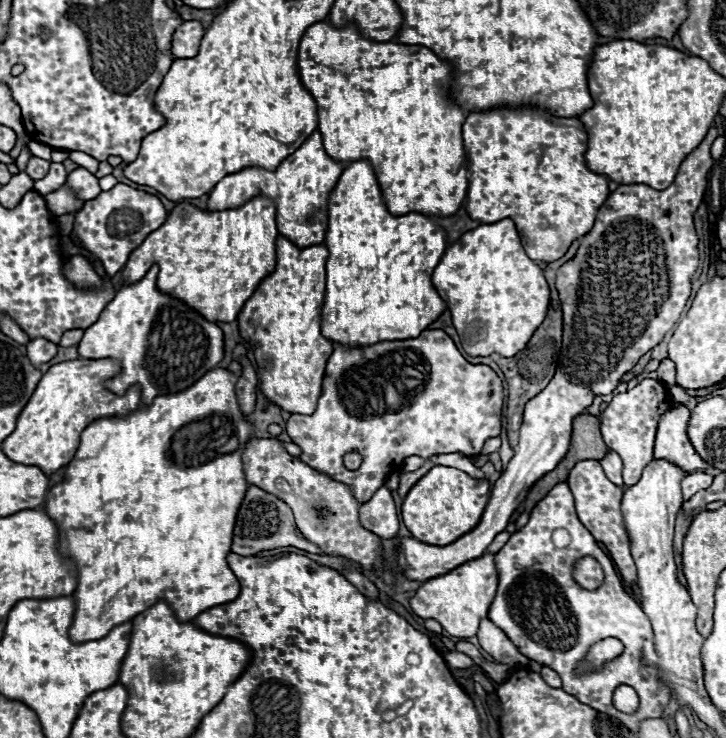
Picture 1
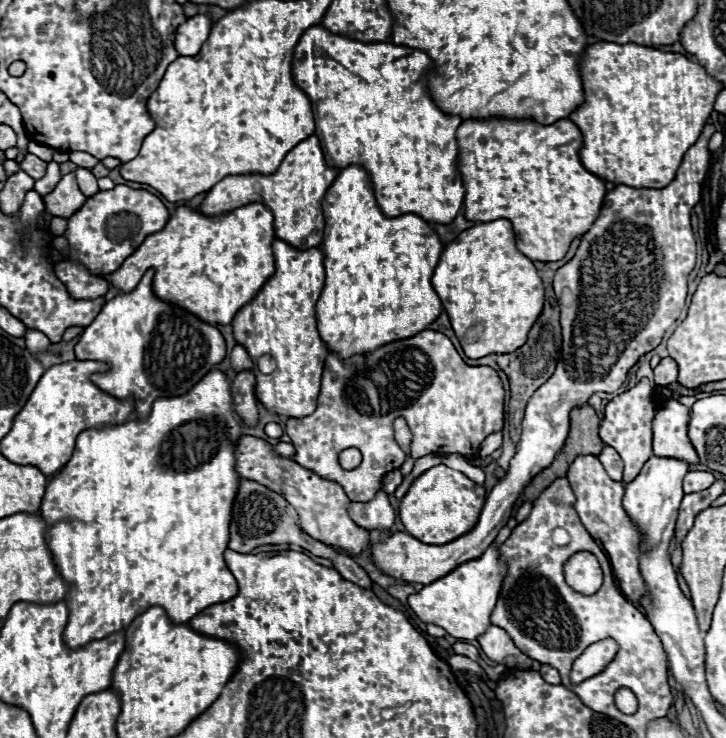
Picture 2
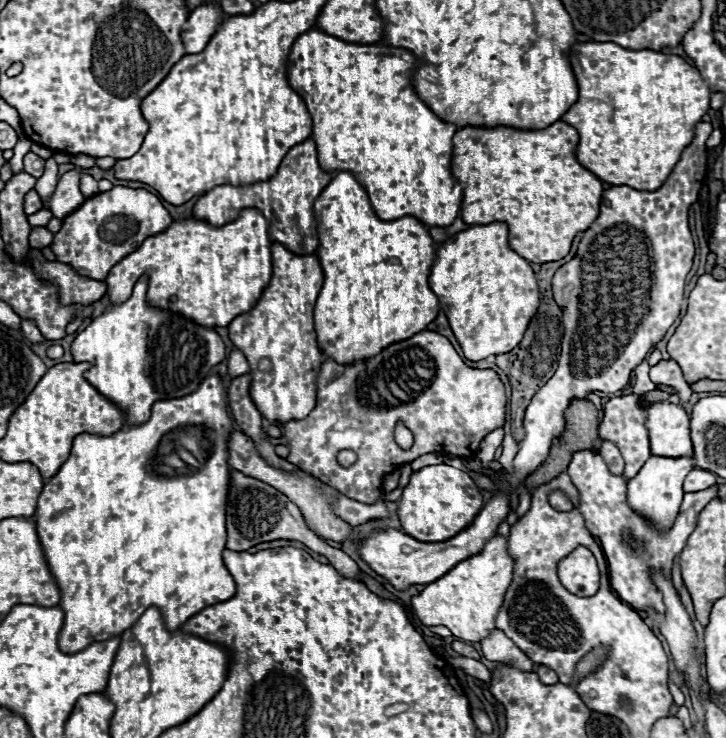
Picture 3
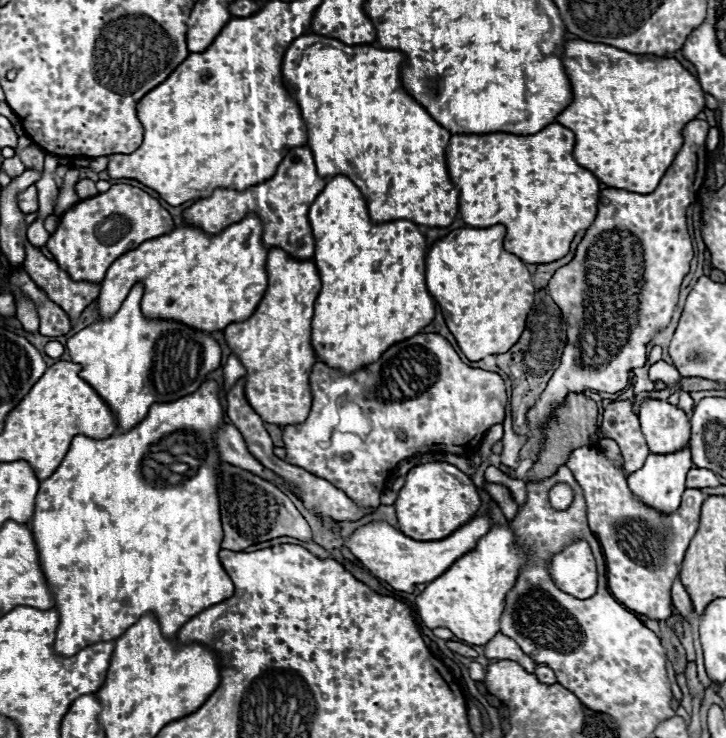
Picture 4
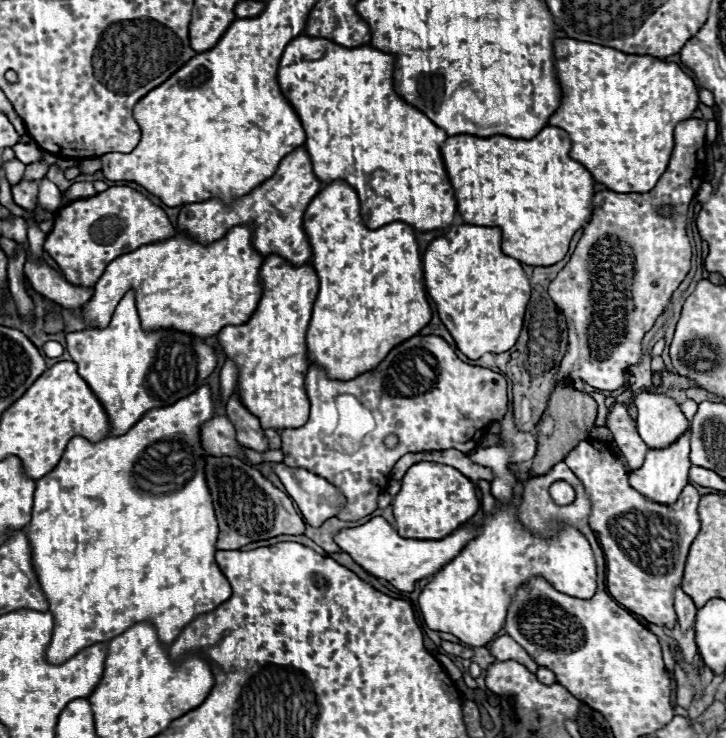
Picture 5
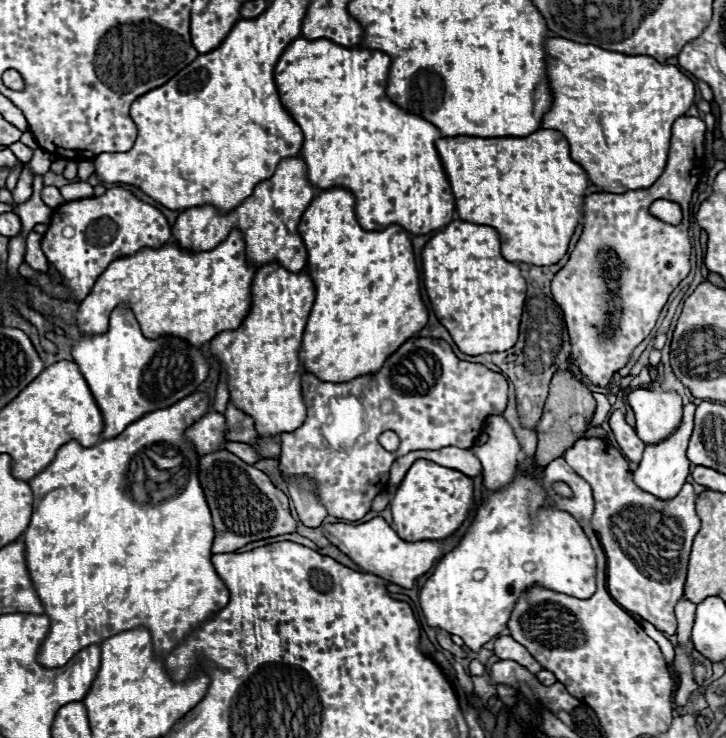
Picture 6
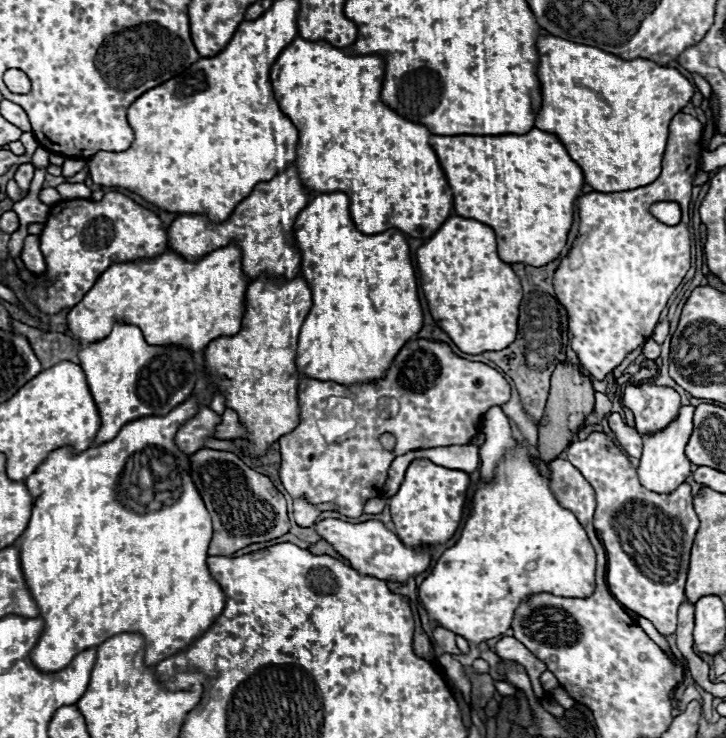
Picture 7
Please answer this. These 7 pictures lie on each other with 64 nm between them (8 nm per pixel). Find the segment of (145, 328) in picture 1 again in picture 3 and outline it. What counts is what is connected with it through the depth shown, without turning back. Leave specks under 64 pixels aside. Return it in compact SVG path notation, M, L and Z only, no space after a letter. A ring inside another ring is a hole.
M142 276L126 302L104 310L104 314L92 320L70 344L74 362L92 364L84 372L84 378L122 410L126 426L146 422L152 404L158 400L192 394L208 372L226 356L224 342L218 340L212 328L148 306L146 288L148 276Z

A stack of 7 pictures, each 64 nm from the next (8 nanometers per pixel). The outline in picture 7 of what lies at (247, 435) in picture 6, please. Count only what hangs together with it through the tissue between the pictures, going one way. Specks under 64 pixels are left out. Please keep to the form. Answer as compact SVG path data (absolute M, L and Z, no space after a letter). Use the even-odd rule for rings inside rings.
M226 410L222 414L222 422L216 426L214 438L230 440L230 438L244 438L244 434L246 434L246 428L238 422L236 412L234 410Z

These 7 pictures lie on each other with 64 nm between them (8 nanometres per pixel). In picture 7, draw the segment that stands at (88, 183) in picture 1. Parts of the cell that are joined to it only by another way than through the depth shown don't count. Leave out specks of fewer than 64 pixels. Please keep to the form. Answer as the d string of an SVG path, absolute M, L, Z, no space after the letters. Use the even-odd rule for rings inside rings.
M60 184L56 186L62 200L74 200L74 198L90 198L90 188L86 184Z

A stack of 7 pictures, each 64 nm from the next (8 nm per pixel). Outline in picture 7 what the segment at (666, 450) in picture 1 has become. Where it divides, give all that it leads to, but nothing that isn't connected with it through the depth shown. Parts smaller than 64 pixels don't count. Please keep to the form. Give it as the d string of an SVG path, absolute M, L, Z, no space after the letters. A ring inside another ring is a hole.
M638 382L624 386L622 404L634 412L636 430L646 434L666 428L666 424L678 416L680 396L668 386Z

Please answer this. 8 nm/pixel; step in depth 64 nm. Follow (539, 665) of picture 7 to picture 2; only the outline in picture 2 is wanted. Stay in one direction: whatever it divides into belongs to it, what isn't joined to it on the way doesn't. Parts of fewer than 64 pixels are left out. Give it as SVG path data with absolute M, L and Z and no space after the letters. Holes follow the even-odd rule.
M490 626L480 638L478 638L484 654L498 662L498 664L504 664L508 668L516 668L516 670L530 670L532 668L532 660L522 654L514 642L510 640L510 636L498 628L498 626Z

